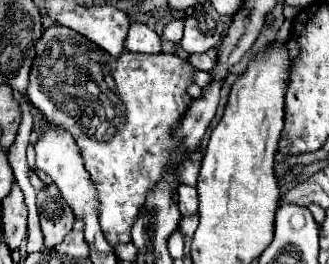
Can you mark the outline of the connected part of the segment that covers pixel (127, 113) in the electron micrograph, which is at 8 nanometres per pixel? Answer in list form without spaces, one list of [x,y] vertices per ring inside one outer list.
[[[64,26],[46,28],[36,42],[36,58],[30,68],[30,84],[26,94],[30,96],[30,102],[44,114],[48,124],[74,136],[84,160],[84,168],[88,170],[90,180],[98,190],[98,218],[110,244],[130,242],[130,228],[134,218],[144,204],[146,192],[154,186],[154,182],[158,182],[164,166],[178,164],[180,182],[196,186],[202,154],[194,152],[180,158],[180,152],[174,148],[170,136],[170,132],[178,126],[186,106],[190,104],[186,88],[192,84],[192,74],[194,68],[186,60],[166,52],[140,54],[124,50],[118,58],[114,58],[82,34]]]

